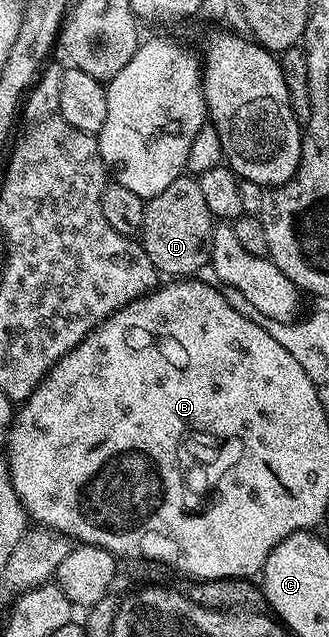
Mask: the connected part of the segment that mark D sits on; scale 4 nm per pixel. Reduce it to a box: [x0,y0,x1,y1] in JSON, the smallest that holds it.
[138,176,214,280]

